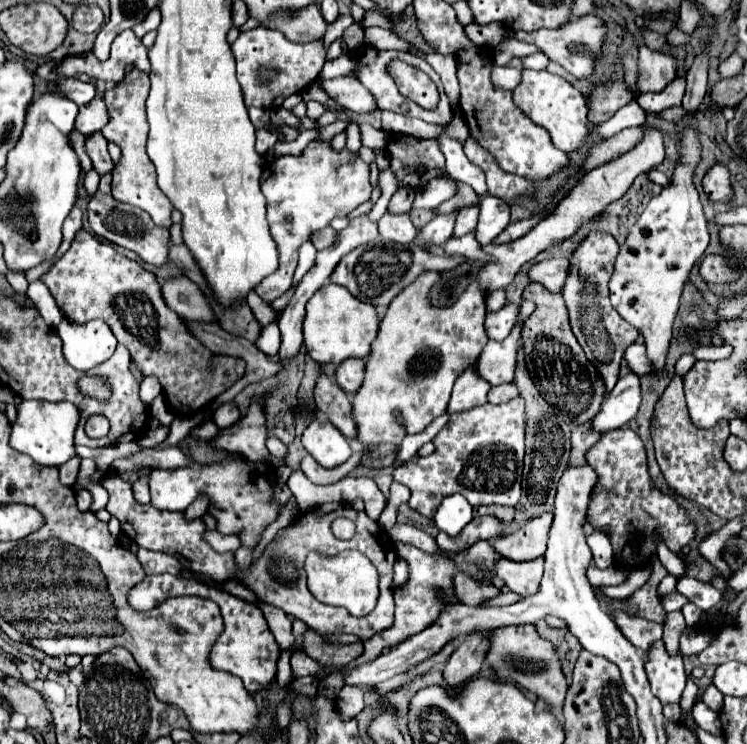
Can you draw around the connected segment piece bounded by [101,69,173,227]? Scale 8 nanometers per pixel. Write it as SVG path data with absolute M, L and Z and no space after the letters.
M133 69L125 77L125 81L117 83L113 89L107 89L103 99L105 99L105 105L109 109L109 123L105 125L105 129L101 129L101 133L109 141L117 143L121 147L121 153L123 153L121 161L113 169L113 183L111 183L113 197L117 197L117 201L121 201L121 203L141 207L143 211L147 211L151 215L155 225L169 227L173 207L171 207L169 199L161 193L161 189L157 187L155 165L151 163L149 155L145 153L147 131L149 131L149 123L147 123L147 115L145 115L147 93L149 93L149 75L139 71L139 69Z

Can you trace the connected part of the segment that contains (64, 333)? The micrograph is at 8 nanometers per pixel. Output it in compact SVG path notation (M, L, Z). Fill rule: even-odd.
M63 319L55 329L63 341L65 359L79 371L89 371L107 361L117 347L113 331L101 319L89 321L85 325Z

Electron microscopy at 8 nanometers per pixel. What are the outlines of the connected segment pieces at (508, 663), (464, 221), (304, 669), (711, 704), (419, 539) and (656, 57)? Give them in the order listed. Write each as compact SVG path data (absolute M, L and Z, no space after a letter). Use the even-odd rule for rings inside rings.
M511 625L511 627L499 627L489 631L489 653L487 663L495 671L495 677L505 683L517 683L531 693L535 693L539 699L543 699L549 707L563 707L565 693L567 693L567 679L561 669L559 653L553 647L551 641L543 639L537 633L535 625Z
M467 207L467 209L459 209L457 213L457 221L455 221L455 229L453 229L453 237L463 237L467 233L471 233L477 225L477 215L479 215L479 207Z
M293 653L293 657L291 657L291 669L293 669L295 677L317 675L317 673L323 671L323 667L317 661L313 661L311 657L307 657L305 653Z
M709 685L703 696L703 702L713 711L720 711L723 705L724 695L713 685Z
M395 525L391 531L389 531L389 537L391 539L397 539L397 541L405 541L405 543L413 543L417 547L421 547L423 551L437 551L437 543L433 537L429 537L425 531L417 529L417 527L411 527L411 525Z
M645 45L639 49L639 89L661 91L677 75L677 61L669 53L655 53Z

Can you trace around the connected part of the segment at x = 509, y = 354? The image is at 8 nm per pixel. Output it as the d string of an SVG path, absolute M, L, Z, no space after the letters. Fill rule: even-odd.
M519 321L505 341L489 341L481 351L475 373L491 385L503 385L513 381L515 371L515 353L521 343L521 321Z

